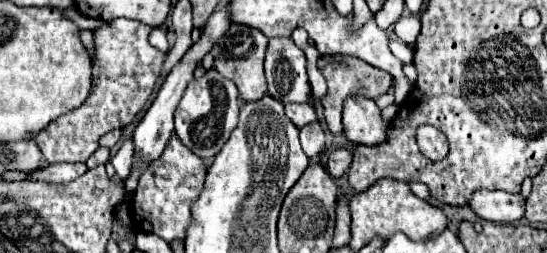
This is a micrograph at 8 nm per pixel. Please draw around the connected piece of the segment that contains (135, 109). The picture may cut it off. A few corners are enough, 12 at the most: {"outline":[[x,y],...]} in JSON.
{"outline":[[152,27],[92,31],[86,101],[34,139],[48,163],[86,161],[134,121],[164,53]]}

